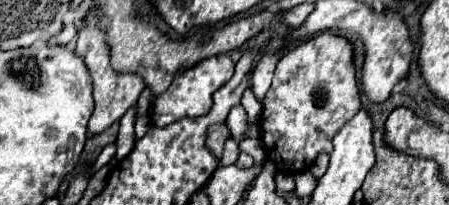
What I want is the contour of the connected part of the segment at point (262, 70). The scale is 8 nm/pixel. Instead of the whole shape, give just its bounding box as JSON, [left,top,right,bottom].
[251,52,283,100]

